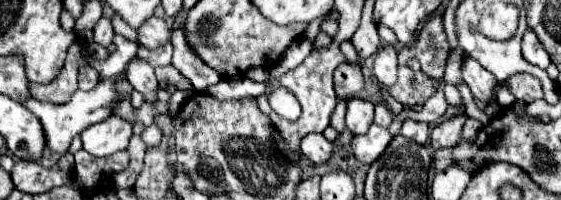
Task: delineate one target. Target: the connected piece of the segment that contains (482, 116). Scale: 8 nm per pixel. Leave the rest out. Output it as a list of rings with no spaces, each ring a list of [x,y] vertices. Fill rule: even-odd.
[[[465,83],[456,85],[457,89],[460,91],[461,97],[464,101],[465,112],[468,117],[475,118],[479,120],[483,126],[485,126],[490,118],[484,113],[483,110],[479,109],[474,102],[474,97]]]

